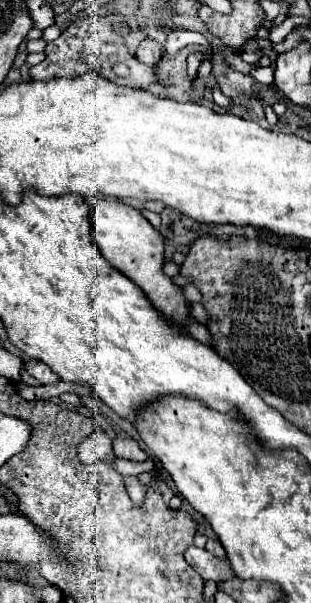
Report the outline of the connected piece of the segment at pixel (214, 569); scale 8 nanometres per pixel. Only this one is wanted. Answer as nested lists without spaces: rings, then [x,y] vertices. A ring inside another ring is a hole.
[[[190,546],[184,554],[186,562],[204,578],[204,580],[214,580],[214,582],[226,582],[234,578],[232,566],[228,558],[216,558],[208,550]]]

